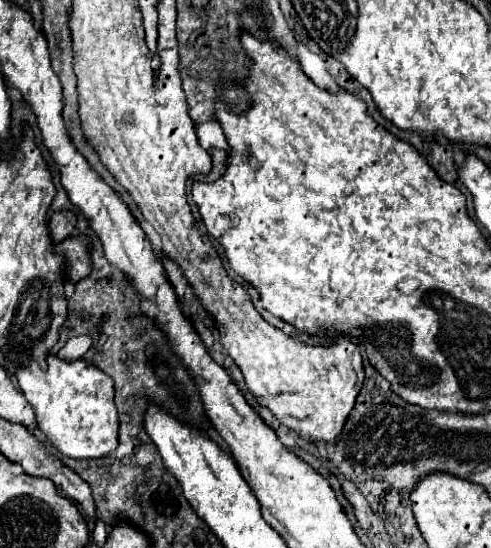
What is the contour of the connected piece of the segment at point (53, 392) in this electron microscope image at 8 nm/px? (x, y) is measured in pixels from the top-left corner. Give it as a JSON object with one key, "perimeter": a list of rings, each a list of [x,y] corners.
{"perimeter":[[[54,354],[46,356],[48,368],[42,370],[40,366],[28,362],[20,370],[16,370],[16,380],[26,396],[26,400],[32,404],[38,428],[46,434],[46,438],[66,456],[70,458],[102,458],[110,454],[118,446],[118,412],[114,406],[114,382],[108,374],[104,374],[100,368],[88,364],[86,360],[62,360]]]}

